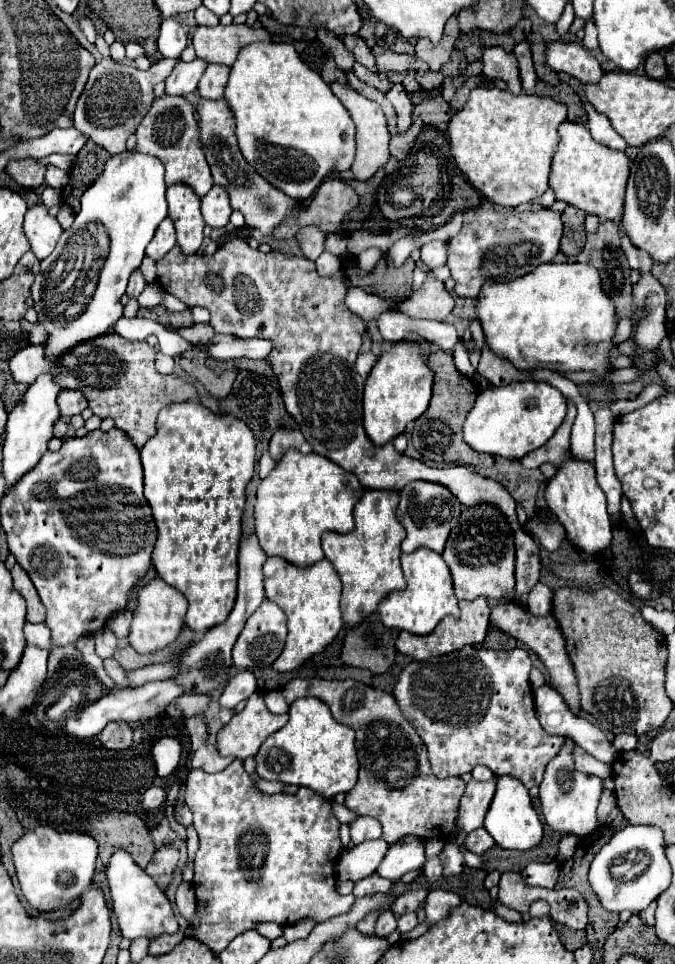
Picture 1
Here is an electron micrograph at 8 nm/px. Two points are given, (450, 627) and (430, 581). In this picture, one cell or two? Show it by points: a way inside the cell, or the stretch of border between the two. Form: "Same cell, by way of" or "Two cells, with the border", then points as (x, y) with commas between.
Two cells, with the border (399, 631), (410, 632), (410, 634), (415, 634), (416, 636), (431, 634), (446, 616), (460, 617), (460, 602)

